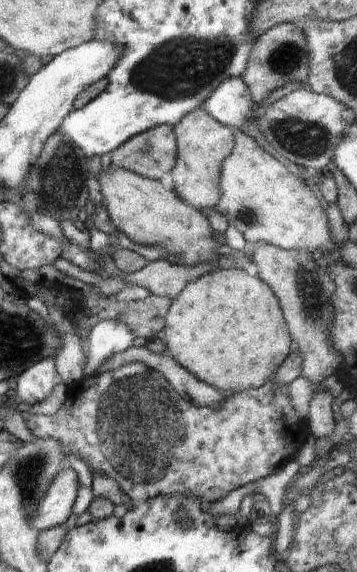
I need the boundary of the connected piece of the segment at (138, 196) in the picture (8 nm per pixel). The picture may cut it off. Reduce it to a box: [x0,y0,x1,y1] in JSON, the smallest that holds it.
[97,165,220,266]

